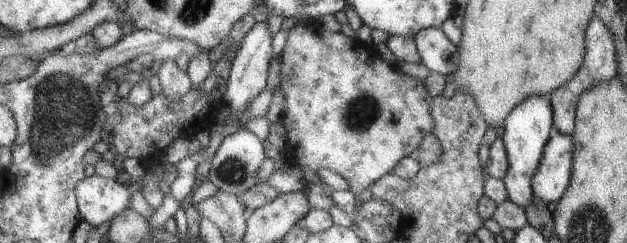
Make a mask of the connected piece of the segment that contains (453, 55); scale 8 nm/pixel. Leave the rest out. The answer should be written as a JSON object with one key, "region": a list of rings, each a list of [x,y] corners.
{"region":[[[430,27],[421,30],[415,36],[415,41],[421,52],[422,64],[424,64],[430,72],[440,73],[448,77],[460,66],[460,46],[459,44],[454,44],[454,42],[442,32],[441,27]]]}

